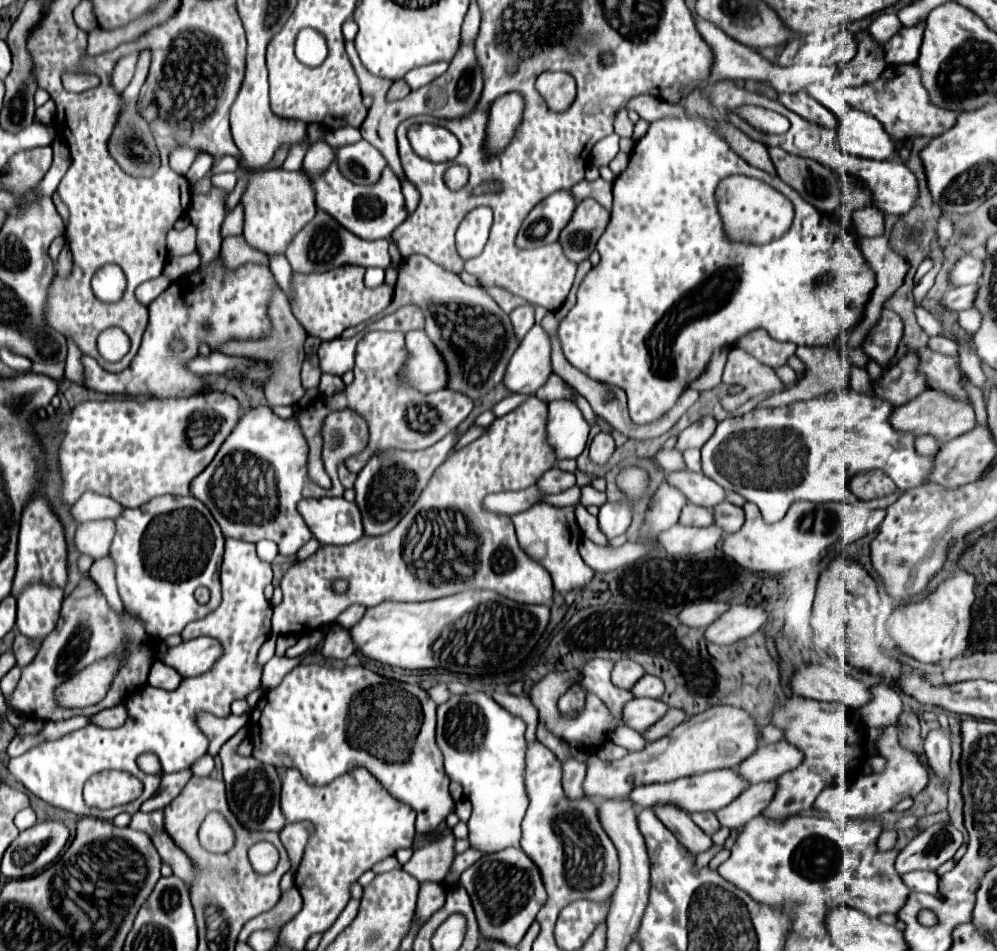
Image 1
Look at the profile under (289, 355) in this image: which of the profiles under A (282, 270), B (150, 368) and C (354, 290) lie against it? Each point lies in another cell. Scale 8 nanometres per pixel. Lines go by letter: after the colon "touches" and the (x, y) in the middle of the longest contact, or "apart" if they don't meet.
A: touches (284, 293)
B: touches (263, 334)
C: touches (298, 319)

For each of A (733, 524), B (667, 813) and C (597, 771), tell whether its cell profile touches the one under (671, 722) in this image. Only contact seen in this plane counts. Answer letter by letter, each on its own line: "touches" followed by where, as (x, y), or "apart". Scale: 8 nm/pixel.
A: apart
B: apart
C: touches (668, 733)

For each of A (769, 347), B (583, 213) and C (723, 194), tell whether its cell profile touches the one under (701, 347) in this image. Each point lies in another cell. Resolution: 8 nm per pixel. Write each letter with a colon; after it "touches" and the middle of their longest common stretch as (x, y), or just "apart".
A: touches (768, 335)
B: touches (604, 231)
C: touches (768, 186)

